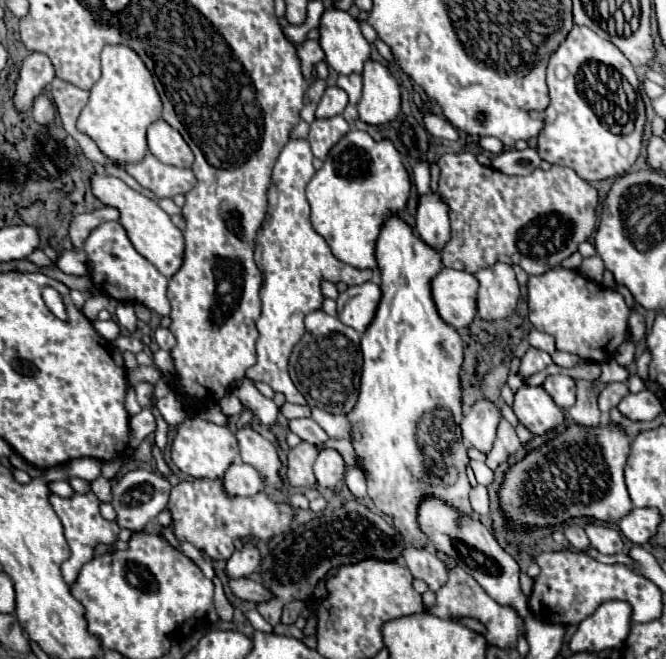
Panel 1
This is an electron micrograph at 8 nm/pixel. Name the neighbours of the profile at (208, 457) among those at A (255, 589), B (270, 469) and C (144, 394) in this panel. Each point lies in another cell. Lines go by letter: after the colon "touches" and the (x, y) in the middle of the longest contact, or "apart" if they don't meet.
A: apart
B: touches (238, 445)
C: apart

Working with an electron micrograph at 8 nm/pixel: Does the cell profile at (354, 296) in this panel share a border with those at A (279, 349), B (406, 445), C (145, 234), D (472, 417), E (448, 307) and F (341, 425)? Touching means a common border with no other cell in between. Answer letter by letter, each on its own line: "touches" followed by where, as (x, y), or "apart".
A: touches (360, 284)
B: touches (377, 306)
C: apart
D: apart
E: apart
F: apart

